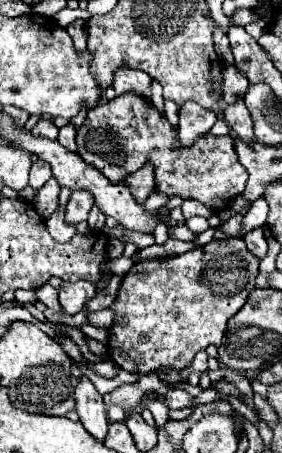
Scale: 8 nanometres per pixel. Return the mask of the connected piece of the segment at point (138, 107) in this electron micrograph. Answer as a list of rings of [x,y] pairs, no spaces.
[[[118,95],[108,103],[100,103],[88,111],[86,121],[76,135],[80,157],[100,169],[112,183],[120,183],[126,175],[140,169],[140,161],[150,161],[156,167],[156,189],[166,195],[180,195],[182,199],[196,199],[212,211],[222,211],[238,197],[248,181],[246,169],[240,165],[232,137],[204,135],[186,149],[178,141],[178,131],[172,129],[166,117],[160,117],[154,105],[142,97]]]

